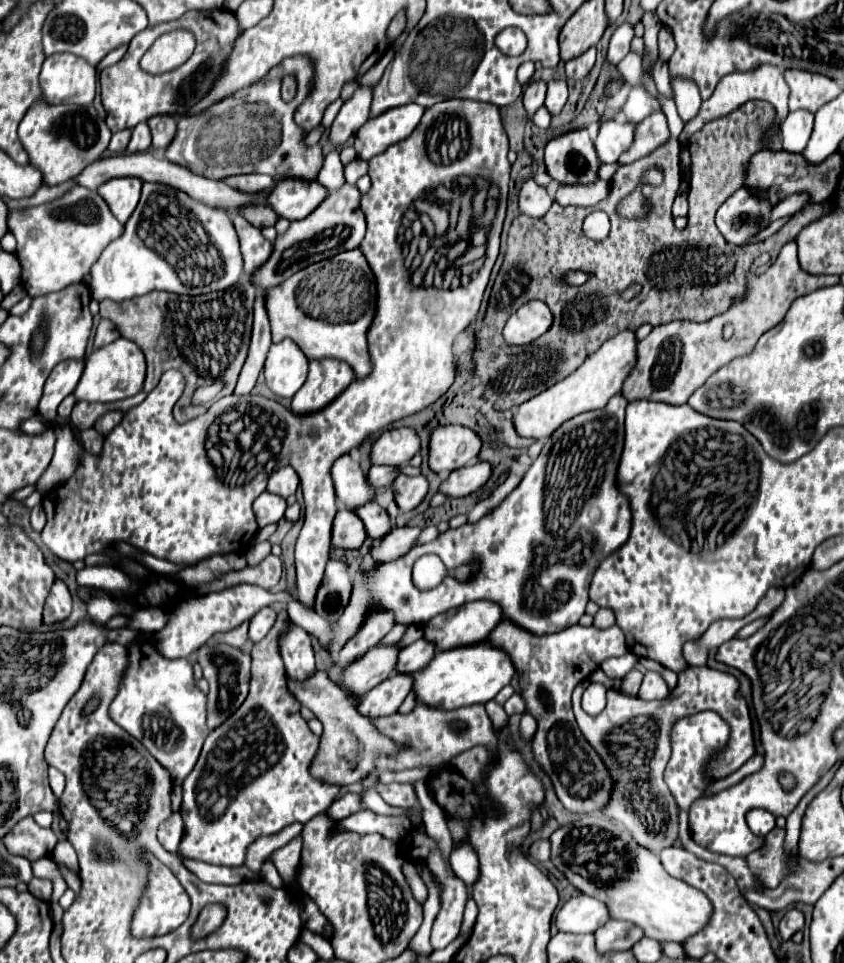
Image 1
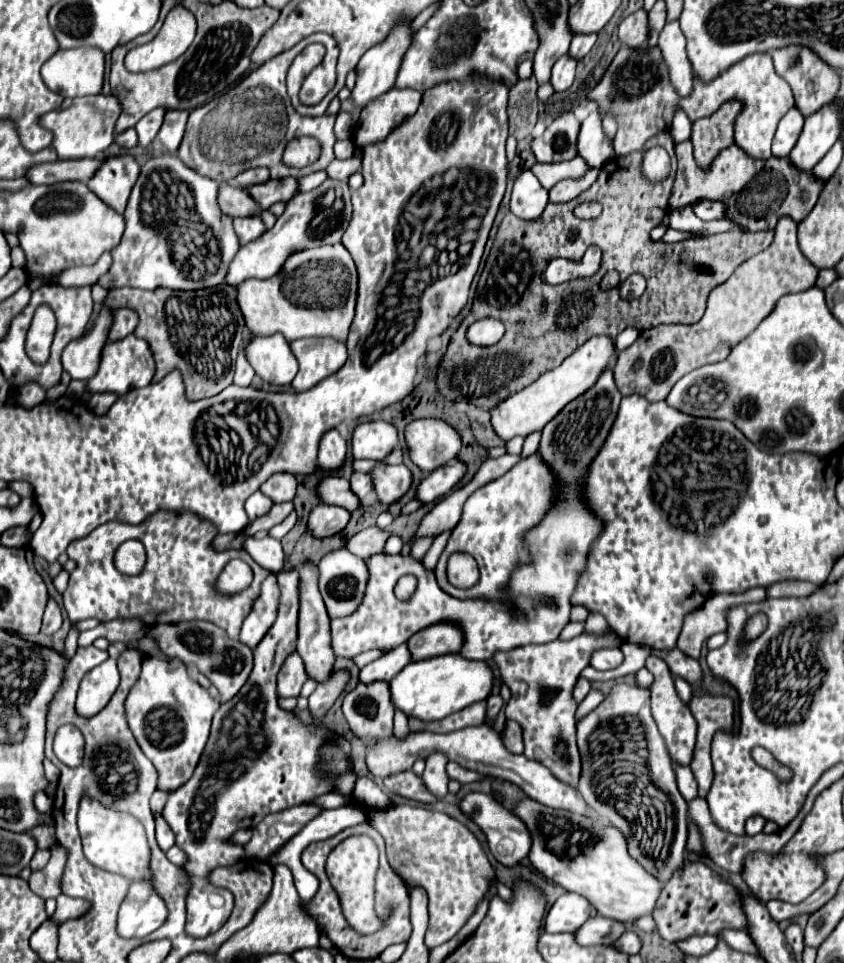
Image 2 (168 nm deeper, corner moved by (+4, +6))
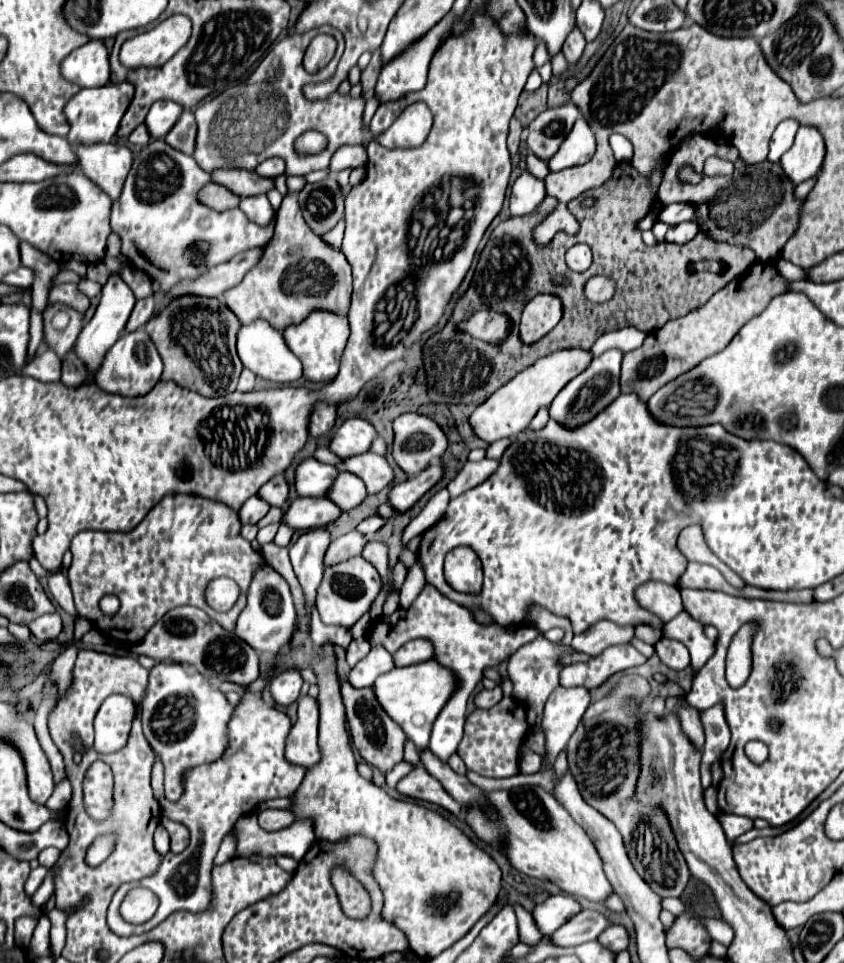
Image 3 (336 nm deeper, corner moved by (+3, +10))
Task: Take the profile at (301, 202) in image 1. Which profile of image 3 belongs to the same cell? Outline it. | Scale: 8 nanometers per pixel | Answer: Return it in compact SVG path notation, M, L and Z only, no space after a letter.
M215 169L211 173L213 181L227 187L231 193L239 197L253 197L259 193L267 193L273 189L273 181L259 177L253 171L243 171L243 169Z

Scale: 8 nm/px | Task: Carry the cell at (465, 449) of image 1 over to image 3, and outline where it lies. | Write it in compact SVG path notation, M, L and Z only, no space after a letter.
M405 413L393 421L393 449L395 463L407 473L421 473L433 457L441 457L447 449L447 437L441 427L417 413Z

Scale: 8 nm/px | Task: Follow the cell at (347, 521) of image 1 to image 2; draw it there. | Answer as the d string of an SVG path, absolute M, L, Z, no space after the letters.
M318 505L310 513L308 531L316 537L332 537L332 535L344 531L348 521L350 521L350 513L344 511L342 507Z

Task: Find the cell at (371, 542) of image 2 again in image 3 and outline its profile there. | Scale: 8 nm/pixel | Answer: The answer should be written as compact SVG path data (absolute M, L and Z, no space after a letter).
M351 531L351 533L331 541L331 545L329 545L327 553L325 553L325 567L337 565L341 561L347 561L349 557L359 555L365 543L367 543L367 539L357 531Z

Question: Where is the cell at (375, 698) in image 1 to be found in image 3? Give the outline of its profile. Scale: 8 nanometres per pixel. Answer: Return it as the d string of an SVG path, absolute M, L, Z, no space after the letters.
M341 681L341 695L347 709L347 725L349 725L349 737L353 747L359 751L363 761L371 767L377 767L383 775L393 769L393 765L403 761L403 745L405 745L405 733L403 729L381 709L381 705L373 697L373 689L353 689L347 681Z

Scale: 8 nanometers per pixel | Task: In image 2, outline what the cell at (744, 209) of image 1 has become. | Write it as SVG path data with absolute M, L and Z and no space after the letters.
M698 201L692 205L694 213L704 219L704 221L716 221L716 219L724 219L726 217L726 209L724 209L724 201Z

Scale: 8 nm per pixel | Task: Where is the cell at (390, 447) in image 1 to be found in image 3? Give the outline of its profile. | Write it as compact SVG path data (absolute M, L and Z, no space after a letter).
M359 417L347 419L331 437L329 451L333 451L341 459L365 453L375 435L377 433L375 433L373 425L367 423L365 419L359 419Z

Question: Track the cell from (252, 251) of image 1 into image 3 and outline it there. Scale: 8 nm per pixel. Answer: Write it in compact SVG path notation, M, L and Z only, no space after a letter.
M245 197L239 203L241 211L249 217L249 221L257 223L257 225L267 225L273 217L273 207L267 201L267 197Z

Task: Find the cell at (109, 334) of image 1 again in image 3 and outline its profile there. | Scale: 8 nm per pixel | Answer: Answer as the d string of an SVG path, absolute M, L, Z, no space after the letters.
M151 295L151 297L145 297L145 299L139 299L139 301L135 303L135 309L133 309L133 313L131 313L127 325L125 325L125 333L141 329L141 327L151 319L153 309L155 309L155 297L153 297L153 295Z

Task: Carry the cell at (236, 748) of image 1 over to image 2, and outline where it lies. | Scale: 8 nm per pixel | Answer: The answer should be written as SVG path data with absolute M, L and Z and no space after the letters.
M280 573L280 609L272 629L264 635L264 641L254 649L254 669L246 681L246 685L228 701L222 703L220 709L214 713L212 729L204 753L194 769L194 775L176 789L162 811L162 817L168 821L176 835L176 845L188 853L188 863L184 869L192 877L192 891L188 895L188 923L186 933L190 937L206 937L220 929L224 921L228 921L234 905L234 897L230 891L216 889L208 883L208 873L220 865L234 865L236 861L244 859L244 847L232 843L232 835L242 827L254 829L266 815L288 809L292 805L300 805L304 801L312 801L330 791L332 781L328 777L320 777L320 749L324 749L324 741L332 741L332 745L340 745L344 753L348 753L348 761L352 761L352 747L350 741L340 735L332 733L328 737L328 729L322 725L306 725L298 719L294 711L286 711L278 705L276 693L276 675L280 665L296 649L296 621L298 621L298 573Z

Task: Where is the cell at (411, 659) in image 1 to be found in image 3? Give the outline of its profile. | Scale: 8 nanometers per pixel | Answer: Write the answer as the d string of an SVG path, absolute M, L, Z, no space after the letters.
M383 645L371 647L369 655L363 657L349 673L349 683L355 689L363 689L363 687L371 687L375 683L375 679L387 671L391 671L395 667L393 657L389 655L389 651Z

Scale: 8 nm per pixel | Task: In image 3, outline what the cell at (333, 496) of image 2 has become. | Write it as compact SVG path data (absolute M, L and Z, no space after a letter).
M309 457L295 469L295 489L301 497L325 497L335 477L337 469L333 465L325 465Z

